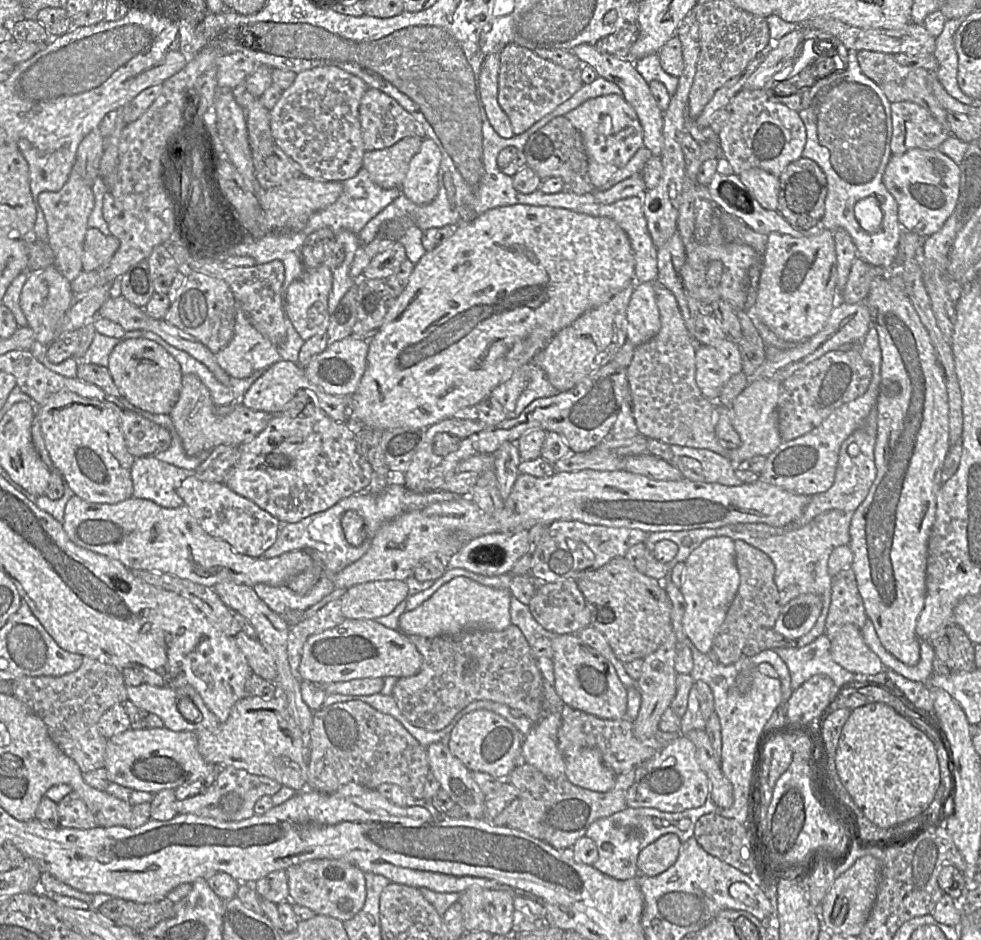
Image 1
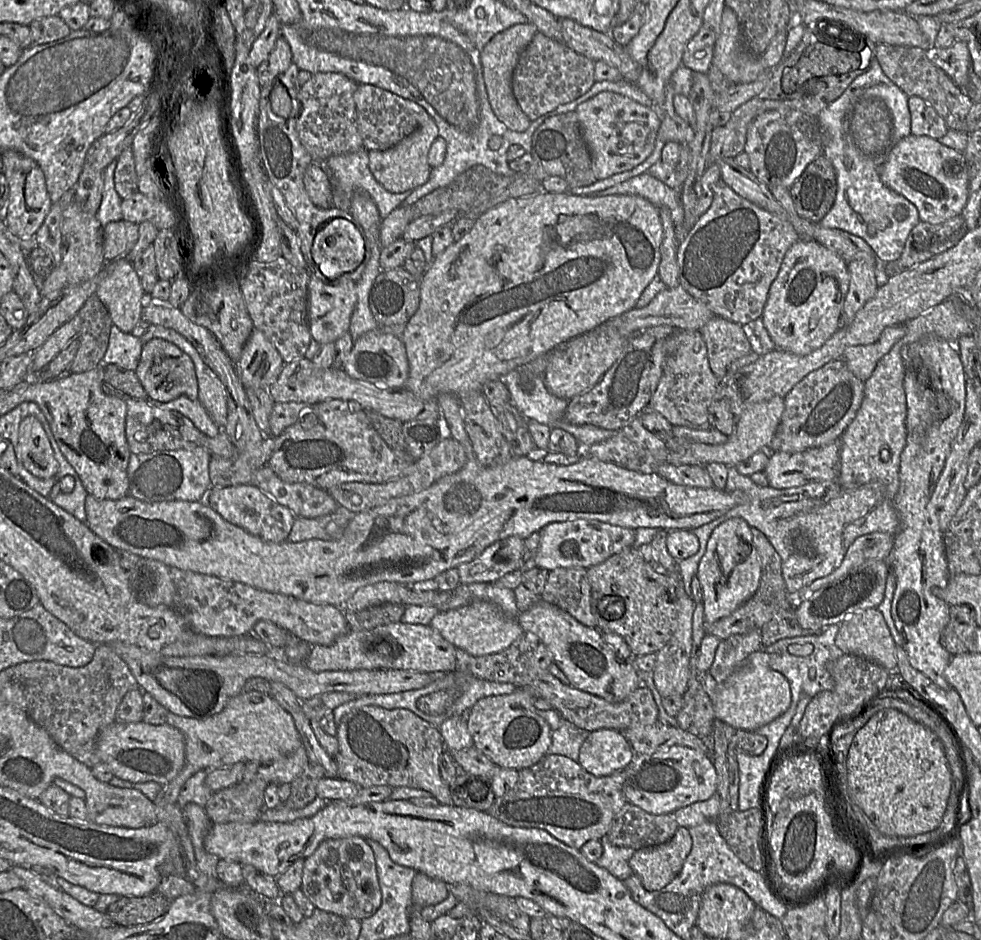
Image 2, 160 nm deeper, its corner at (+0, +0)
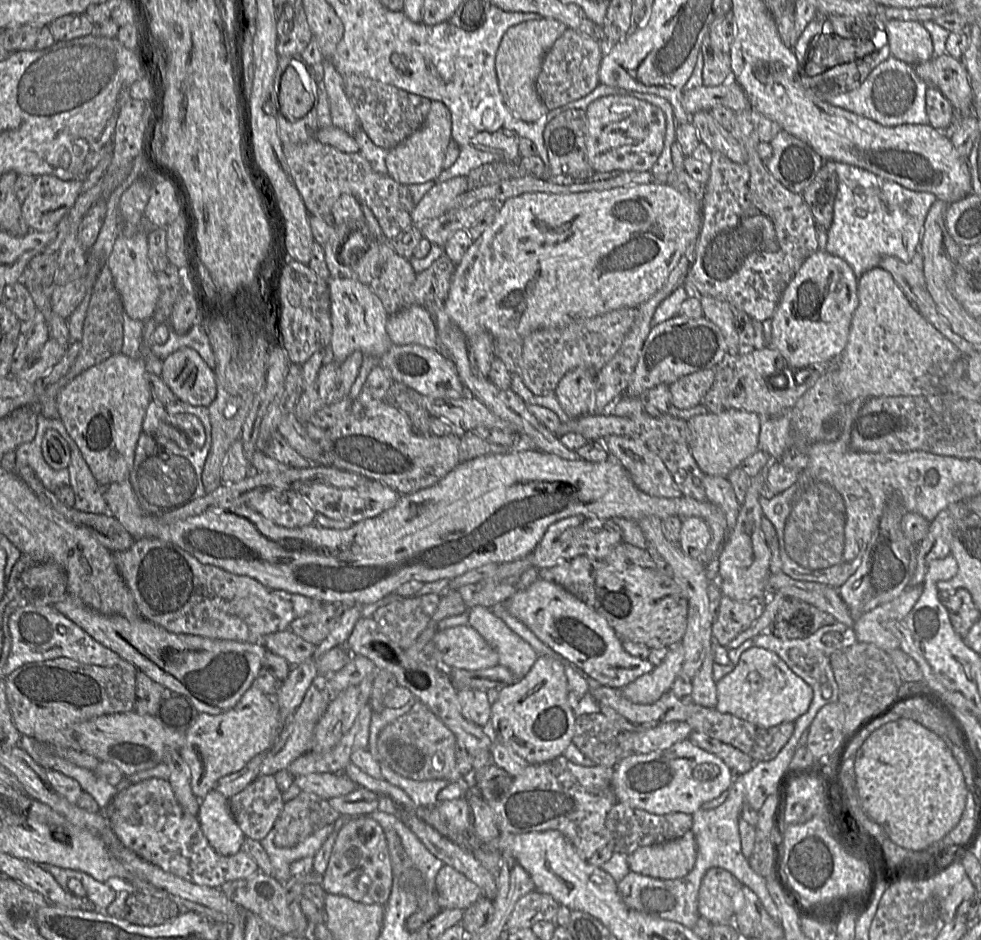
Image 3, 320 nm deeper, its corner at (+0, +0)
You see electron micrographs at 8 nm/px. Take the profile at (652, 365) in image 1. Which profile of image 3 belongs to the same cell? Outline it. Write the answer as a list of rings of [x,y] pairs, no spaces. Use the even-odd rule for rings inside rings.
[[[713,368],[697,371],[679,378],[668,386],[670,403],[678,409],[690,409],[702,403],[715,379]]]

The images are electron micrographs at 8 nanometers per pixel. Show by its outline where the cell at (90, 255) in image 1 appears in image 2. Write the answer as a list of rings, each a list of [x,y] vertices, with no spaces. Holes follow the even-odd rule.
[[[123,219],[109,222],[103,226],[102,233],[106,262],[125,257],[139,236],[138,224]]]

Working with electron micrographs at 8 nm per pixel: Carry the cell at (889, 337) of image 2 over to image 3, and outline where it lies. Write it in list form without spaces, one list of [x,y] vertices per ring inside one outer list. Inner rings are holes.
[[[874,268],[865,272],[859,279],[857,284],[857,293],[859,304],[853,314],[849,329],[847,345],[836,363],[834,370],[834,384],[841,400],[849,404],[857,399],[868,400],[869,398],[881,396],[922,396],[930,394],[950,393],[944,388],[944,380],[953,369],[956,362],[963,358],[963,354],[948,340],[941,332],[939,332],[929,321],[927,321],[917,308],[908,300],[901,288],[895,282],[893,276],[882,268]]]

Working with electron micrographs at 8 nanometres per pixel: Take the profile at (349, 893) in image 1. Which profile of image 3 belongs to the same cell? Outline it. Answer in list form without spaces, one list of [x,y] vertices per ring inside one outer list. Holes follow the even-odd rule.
[[[369,815],[347,820],[340,828],[333,846],[321,887],[327,894],[346,896],[364,904],[384,906],[393,885],[391,855],[385,832]]]

